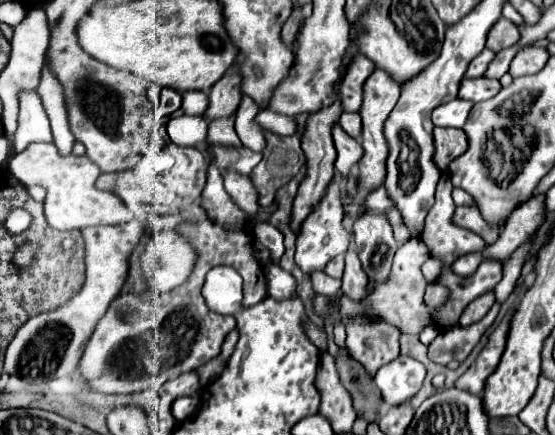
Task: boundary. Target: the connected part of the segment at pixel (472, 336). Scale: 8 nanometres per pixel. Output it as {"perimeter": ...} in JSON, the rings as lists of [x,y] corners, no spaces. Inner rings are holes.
{"perimeter":[[[496,301],[483,320],[479,320],[471,326],[465,326],[465,328],[453,326],[449,330],[439,332],[439,336],[429,346],[429,358],[437,364],[447,364],[451,360],[463,362],[471,354],[471,350],[477,346],[477,342],[485,334],[485,330],[493,324],[500,307],[501,305]]]}

